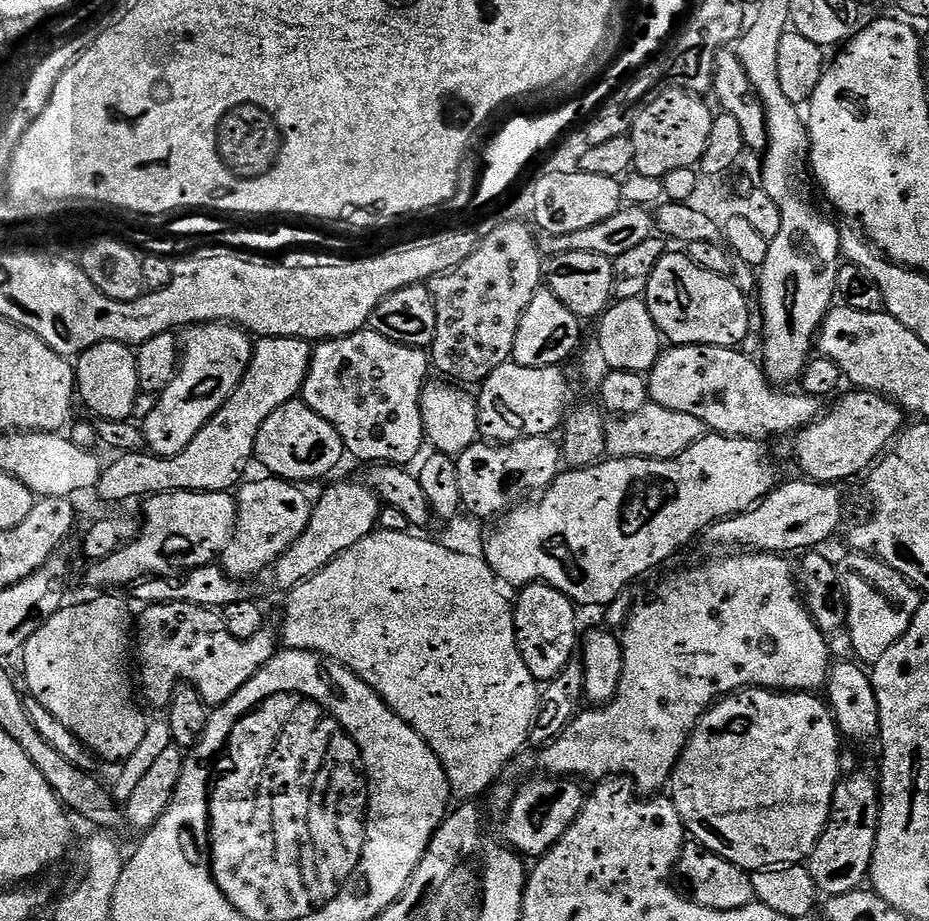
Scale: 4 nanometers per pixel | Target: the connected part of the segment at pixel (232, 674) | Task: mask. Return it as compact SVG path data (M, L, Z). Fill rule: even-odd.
M185 600L149 604L143 611L138 616L134 656L136 652L144 696L160 710L171 704L178 682L197 688L201 700L209 706L225 704L254 678L254 674L258 674L258 670L267 666L278 651L277 633L275 636L271 630L265 630L249 640L239 640L226 630L226 622L219 611L188 604ZM224 644L228 644L228 648L224 648Z

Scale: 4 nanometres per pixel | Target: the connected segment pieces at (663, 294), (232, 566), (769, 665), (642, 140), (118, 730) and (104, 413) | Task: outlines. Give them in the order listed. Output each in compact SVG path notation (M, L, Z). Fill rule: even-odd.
M683 251L672 252L660 259L650 274L650 286L646 293L648 309L656 325L660 327L663 339L678 344L709 344L723 348L739 349L748 336L748 300L744 292L735 284L735 279L719 276L710 270L702 270Z
M279 478L264 479L268 480L252 480L250 482L248 480L241 483L235 493L236 528L232 531L230 542L223 550L222 567L229 576L236 580L248 582L251 581L251 576L252 579L259 577L260 573L265 572L278 557L286 554L286 550L290 550L290 546L294 546L294 542L298 542L302 530L306 530L306 526L310 522L314 504L311 499L308 501L307 494L300 489L303 487Z
M740 550L735 554L720 554L717 560L708 560L705 564L696 564L693 568L684 568L681 572L672 572L665 580L660 580L648 592L645 600L640 600L631 605L628 619L622 628L622 643L624 646L624 666L622 678L616 691L616 697L609 704L588 706L577 712L575 718L562 730L562 734L555 740L548 741L539 749L540 764L545 773L561 778L581 778L589 776L592 782L599 782L605 778L614 776L626 776L637 789L644 794L656 794L660 788L672 779L672 772L676 763L680 761L680 755L695 730L701 716L716 703L723 700L732 692L738 692L741 688L767 688L781 692L806 692L815 693L823 689L828 683L830 671L830 655L828 649L829 637L821 632L820 627L812 621L812 615L808 607L804 605L802 593L794 579L793 565L788 565L783 555L774 552L754 552Z
M683 86L675 87L665 87L664 93L661 91L653 95L638 118L634 118L630 133L634 148L632 168L648 178L661 181L666 174L670 174L670 170L696 168L699 165L702 154L706 154L706 141L710 139L714 115L713 105L708 105L703 95L689 92Z
M100 594L97 600L88 600L85 604L69 603L44 622L26 642L24 658L24 680L28 683L31 699L42 702L62 726L66 726L80 743L90 749L97 757L123 762L138 750L150 723L144 717L142 709L132 697L132 684L128 681L128 664L124 655L130 652L130 633L134 628L134 616L119 600L116 594Z
M111 340L102 342L90 350L81 352L75 361L78 396L93 412L93 417L102 420L126 420L134 410L134 402L141 393L136 369L136 352L127 344Z

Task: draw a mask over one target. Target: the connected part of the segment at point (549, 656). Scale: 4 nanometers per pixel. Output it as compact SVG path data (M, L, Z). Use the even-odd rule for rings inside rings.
M526 584L519 592L520 597L514 600L514 626L522 662L526 662L530 674L534 674L537 682L553 680L562 674L567 664L573 663L575 656L572 655L578 652L577 605L550 584Z

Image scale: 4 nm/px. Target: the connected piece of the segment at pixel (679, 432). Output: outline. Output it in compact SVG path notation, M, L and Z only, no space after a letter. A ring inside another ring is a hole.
M647 403L640 411L630 417L617 417L605 425L605 453L616 459L618 457L650 457L656 460L668 460L684 452L704 434L700 419L681 411L668 410L654 403Z

